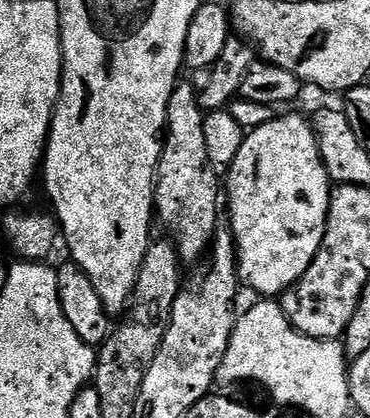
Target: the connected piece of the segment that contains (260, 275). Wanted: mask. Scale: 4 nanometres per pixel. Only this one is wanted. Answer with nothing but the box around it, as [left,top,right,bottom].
[225,114,333,297]

